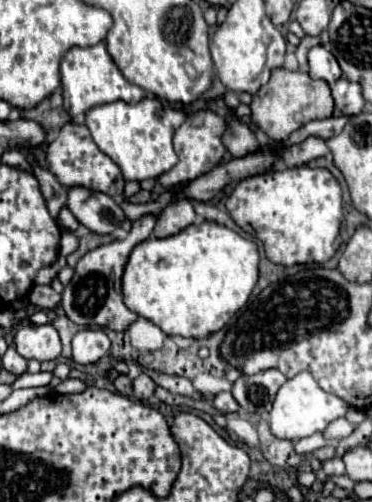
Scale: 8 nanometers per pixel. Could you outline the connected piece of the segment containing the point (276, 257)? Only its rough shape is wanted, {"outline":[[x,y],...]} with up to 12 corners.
{"outline":[[324,167],[238,183],[226,209],[278,265],[340,245],[342,189]]}

